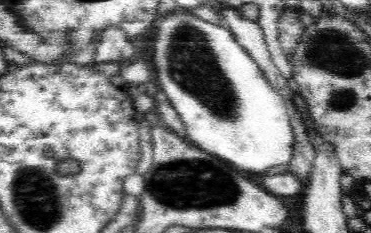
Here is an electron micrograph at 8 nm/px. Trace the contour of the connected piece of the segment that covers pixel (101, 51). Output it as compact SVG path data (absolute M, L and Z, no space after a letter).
M107 26L103 30L100 42L95 50L95 63L103 63L108 61L118 61L123 65L131 63L130 57L133 57L132 41L128 41L123 28L119 26Z

